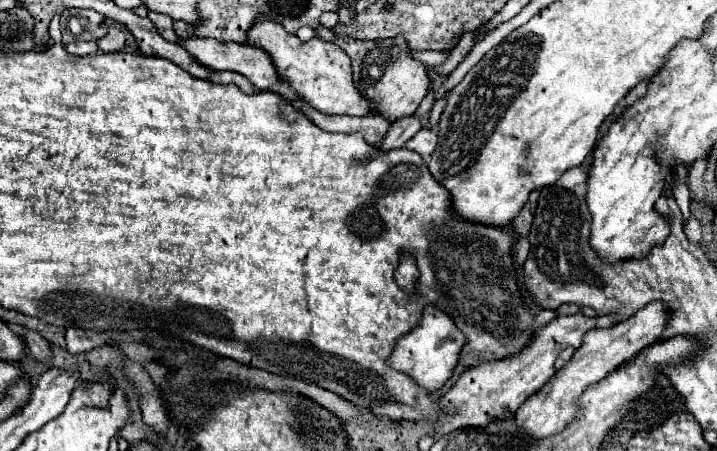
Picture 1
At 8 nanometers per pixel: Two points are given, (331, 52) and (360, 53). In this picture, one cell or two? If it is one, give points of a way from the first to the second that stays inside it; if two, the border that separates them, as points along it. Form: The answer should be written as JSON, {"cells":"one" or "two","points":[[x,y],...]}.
{"cells":"two","points":[[315,36],[328,42],[337,43],[349,55],[355,83],[359,91],[362,91],[363,95],[371,99],[371,103],[378,114]]}

